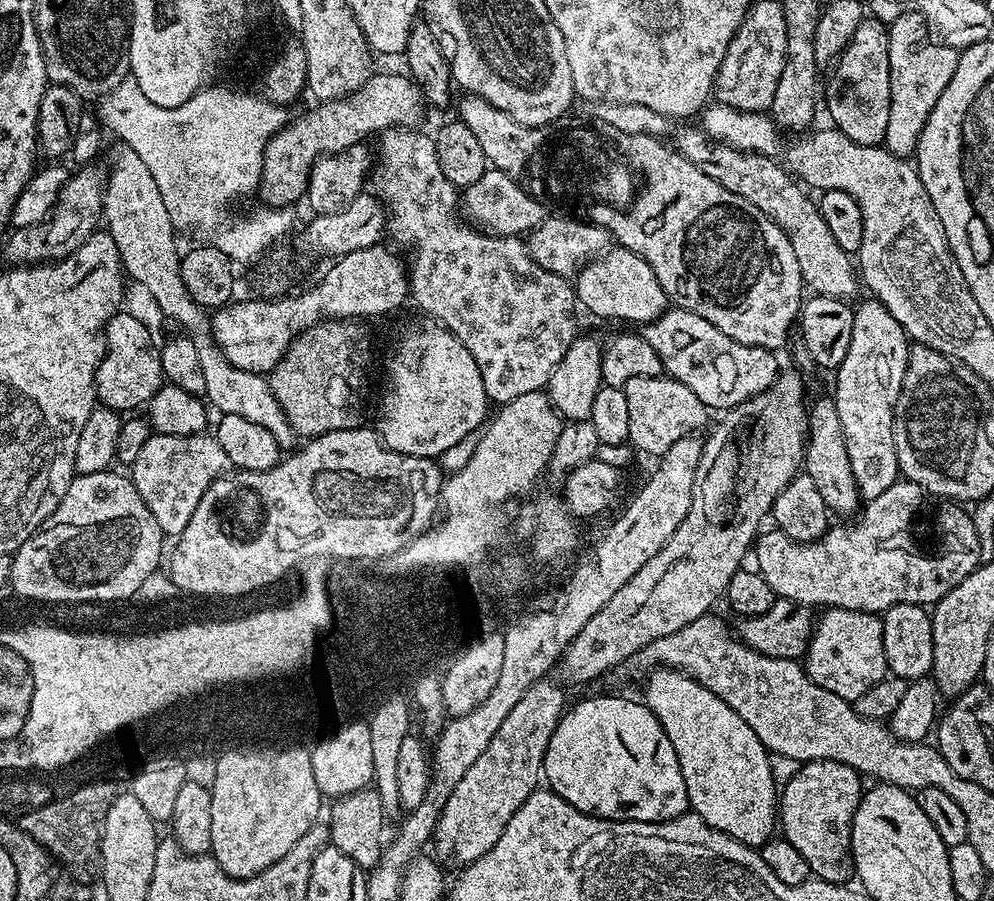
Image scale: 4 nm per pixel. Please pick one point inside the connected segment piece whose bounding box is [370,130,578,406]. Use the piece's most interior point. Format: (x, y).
(516, 319)

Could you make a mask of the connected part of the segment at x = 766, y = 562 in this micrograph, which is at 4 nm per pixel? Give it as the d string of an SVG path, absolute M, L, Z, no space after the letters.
M898 478L894 483L886 488L882 493L875 496L874 499L867 501L857 520L845 523L846 526L836 526L836 524L831 525L827 532L825 532L819 539L813 540L810 543L798 543L796 540L790 538L785 532L777 528L770 528L767 531L765 529L760 535L759 538L755 541L754 544L754 556L756 552L756 564L755 567L758 571L763 574L763 577L766 578L766 582L769 583L770 588L774 590L776 596L779 599L790 600L798 602L800 605L806 605L811 608L840 608L848 610L858 610L862 613L874 613L876 615L880 614L880 584L876 584L876 564L877 561L874 560L876 556L877 541L882 539L887 539L888 536L906 534L909 531L909 526L914 518L914 516L919 512L922 506L922 498L924 498L923 488L919 484L914 483L912 480L905 480L903 478Z

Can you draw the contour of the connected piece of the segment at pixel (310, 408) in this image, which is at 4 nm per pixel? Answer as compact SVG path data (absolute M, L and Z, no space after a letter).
M356 318L351 320L321 320L319 324L316 324L313 328L307 328L300 336L296 337L292 341L292 345L286 350L286 354L278 362L278 366L274 366L272 372L267 373L266 379L270 390L274 394L274 398L278 398L278 406L282 406L293 433L297 437L311 438L334 430L361 427L363 420L360 419L364 416L364 395L368 392L368 351L372 348L372 340L368 337L368 328L364 324L367 323L361 322Z

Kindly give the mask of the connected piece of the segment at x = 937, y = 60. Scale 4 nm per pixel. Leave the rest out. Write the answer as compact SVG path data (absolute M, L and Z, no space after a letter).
M907 12L888 25L888 41L890 42L890 122L886 122L886 134L883 147L895 156L911 157L916 151L916 143L926 126L926 118L930 118L930 110L942 98L942 90L950 86L950 78L954 78L954 70L958 66L960 52L957 49L938 44L928 33L928 24L924 16L917 12Z

